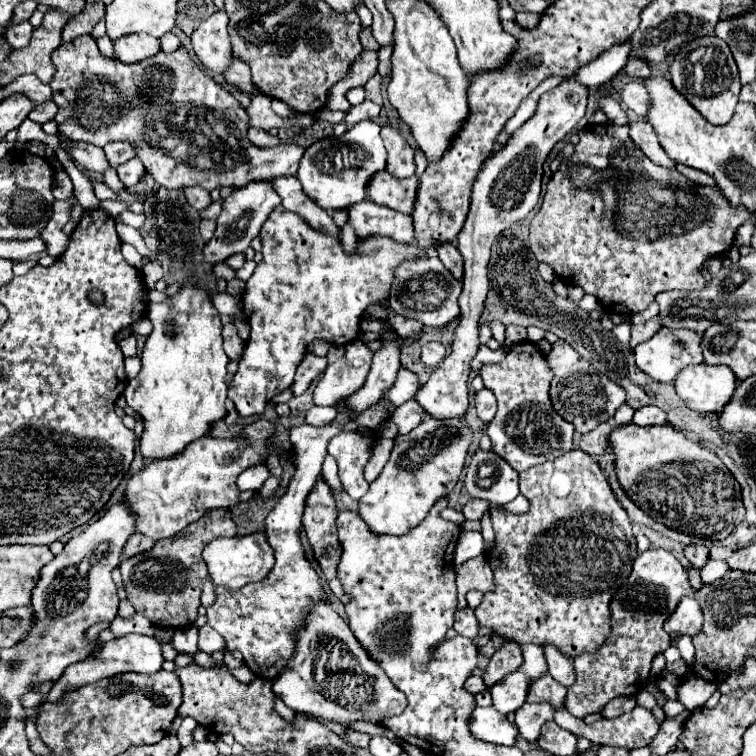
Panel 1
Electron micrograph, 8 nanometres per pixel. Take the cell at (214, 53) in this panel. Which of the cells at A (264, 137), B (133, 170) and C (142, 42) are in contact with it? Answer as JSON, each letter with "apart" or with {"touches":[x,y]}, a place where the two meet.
{"A":"apart","B":"apart","C":"apart"}

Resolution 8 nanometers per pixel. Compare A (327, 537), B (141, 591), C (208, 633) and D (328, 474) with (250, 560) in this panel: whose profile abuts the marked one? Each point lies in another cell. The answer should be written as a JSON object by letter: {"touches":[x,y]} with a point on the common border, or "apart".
{"A":"apart","B":{"touches":[206,545]},"C":"apart","D":"apart"}

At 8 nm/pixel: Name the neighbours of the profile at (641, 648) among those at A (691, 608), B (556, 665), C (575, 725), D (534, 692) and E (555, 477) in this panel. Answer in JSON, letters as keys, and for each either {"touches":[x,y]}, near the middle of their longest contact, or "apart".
{"A":{"touches":[671,613]},"B":{"touches":[574,672]},"C":{"touches":[571,714]},"D":{"touches":[564,699]},"E":{"touches":[610,610]}}

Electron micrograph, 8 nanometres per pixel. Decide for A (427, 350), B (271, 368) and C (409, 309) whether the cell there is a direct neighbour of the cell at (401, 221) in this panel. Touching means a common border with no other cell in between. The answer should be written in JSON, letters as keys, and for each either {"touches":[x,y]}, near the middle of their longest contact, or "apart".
{"A":"apart","B":{"touches":[388,238]},"C":"apart"}

